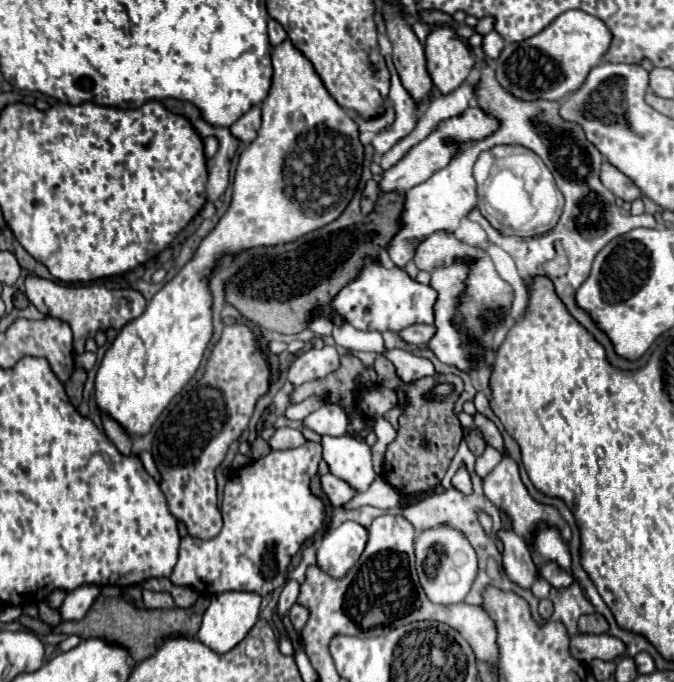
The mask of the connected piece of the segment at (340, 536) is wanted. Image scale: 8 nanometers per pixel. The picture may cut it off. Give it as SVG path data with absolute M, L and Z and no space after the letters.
M344 522L328 530L318 548L318 566L332 578L342 578L360 558L368 532L358 522Z

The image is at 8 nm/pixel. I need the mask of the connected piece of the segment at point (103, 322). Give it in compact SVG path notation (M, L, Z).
M28 274L24 286L26 286L26 296L30 298L30 302L44 316L60 318L72 326L76 352L84 352L84 342L88 336L94 336L98 330L108 330L108 328L120 330L130 320L138 318L146 308L146 300L142 298L140 292L128 288L124 292L116 292L116 296L114 296L106 286L98 281L74 285L58 283L53 279L46 280L46 278L38 278L34 274Z

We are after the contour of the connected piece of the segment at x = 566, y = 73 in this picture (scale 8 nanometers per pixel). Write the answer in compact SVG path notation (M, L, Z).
M568 10L540 34L522 42L506 44L498 56L496 78L506 92L522 100L560 100L584 84L584 78L590 74L590 70L602 62L610 42L612 32L600 18L584 10Z

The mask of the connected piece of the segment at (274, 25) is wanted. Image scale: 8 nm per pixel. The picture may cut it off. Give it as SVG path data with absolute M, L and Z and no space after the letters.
M268 20L268 36L270 36L270 44L272 46L278 46L280 42L284 42L286 40L286 32L284 32L284 28L276 22L276 20Z

